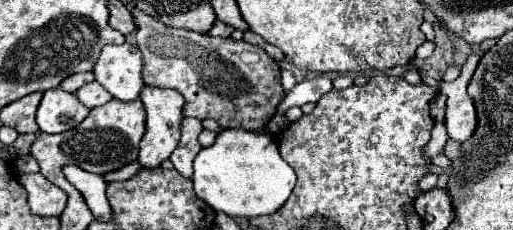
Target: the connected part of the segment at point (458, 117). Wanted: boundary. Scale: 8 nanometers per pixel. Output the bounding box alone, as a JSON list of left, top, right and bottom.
[442,54,480,142]

